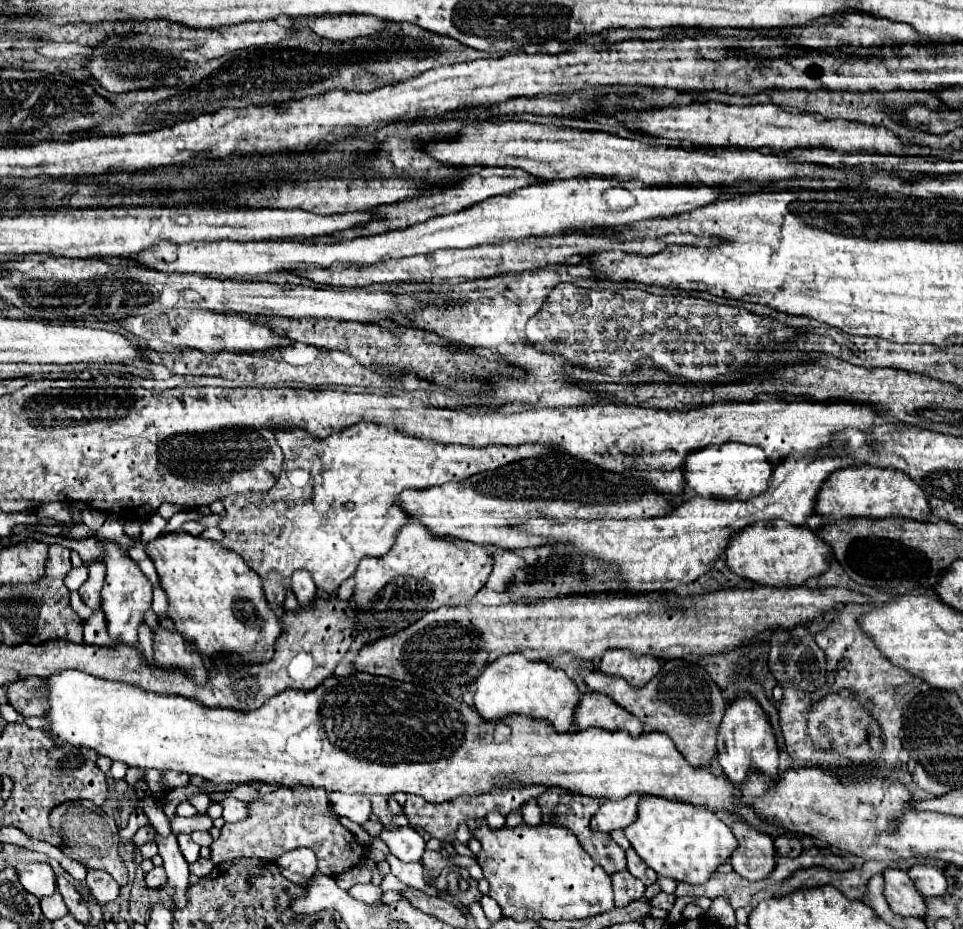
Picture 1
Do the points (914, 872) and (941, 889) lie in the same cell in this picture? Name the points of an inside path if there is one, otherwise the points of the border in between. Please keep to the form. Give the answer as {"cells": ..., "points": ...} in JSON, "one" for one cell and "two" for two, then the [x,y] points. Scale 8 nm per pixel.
{"cells":"one","points":[[936,876]]}

